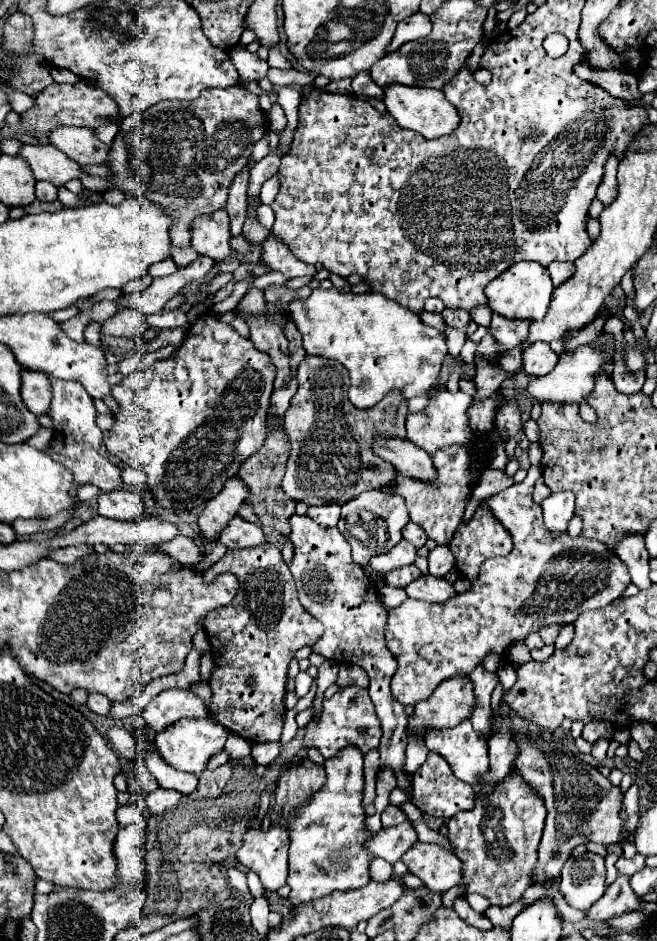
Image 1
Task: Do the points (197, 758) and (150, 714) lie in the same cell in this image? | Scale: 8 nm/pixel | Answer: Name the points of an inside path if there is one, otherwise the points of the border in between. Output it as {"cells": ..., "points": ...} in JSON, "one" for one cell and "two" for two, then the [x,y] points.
{"cells":"two","points":[[157,733],[161,732],[170,724],[173,724],[174,722],[181,720],[182,718],[205,718],[207,715],[209,715]]}

